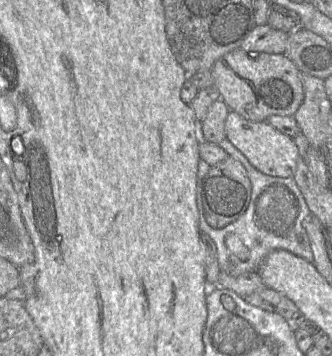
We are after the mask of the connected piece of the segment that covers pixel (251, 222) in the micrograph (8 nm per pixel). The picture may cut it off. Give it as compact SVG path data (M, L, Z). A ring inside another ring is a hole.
M226 138L220 142L220 147L230 156L242 163L251 182L251 197L244 214L224 228L215 229L206 222L202 205L202 181L210 169L205 161L200 159L197 171L196 205L199 214L199 229L208 235L216 245L218 265L221 272L238 276L246 272L257 272L264 258L273 250L286 250L313 263L313 252L310 246L303 221L312 215L306 201L293 177L281 178L266 175L254 168L245 156ZM229 234L236 234L249 251L246 260L240 260L226 246L225 239Z

